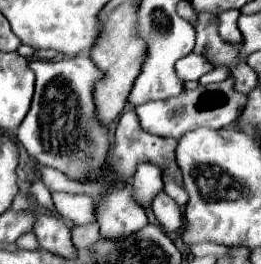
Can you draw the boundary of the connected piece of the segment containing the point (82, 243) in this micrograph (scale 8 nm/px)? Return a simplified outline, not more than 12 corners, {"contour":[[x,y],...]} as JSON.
{"contour":[[71,225],[77,247],[91,247],[99,239],[99,225]]}

